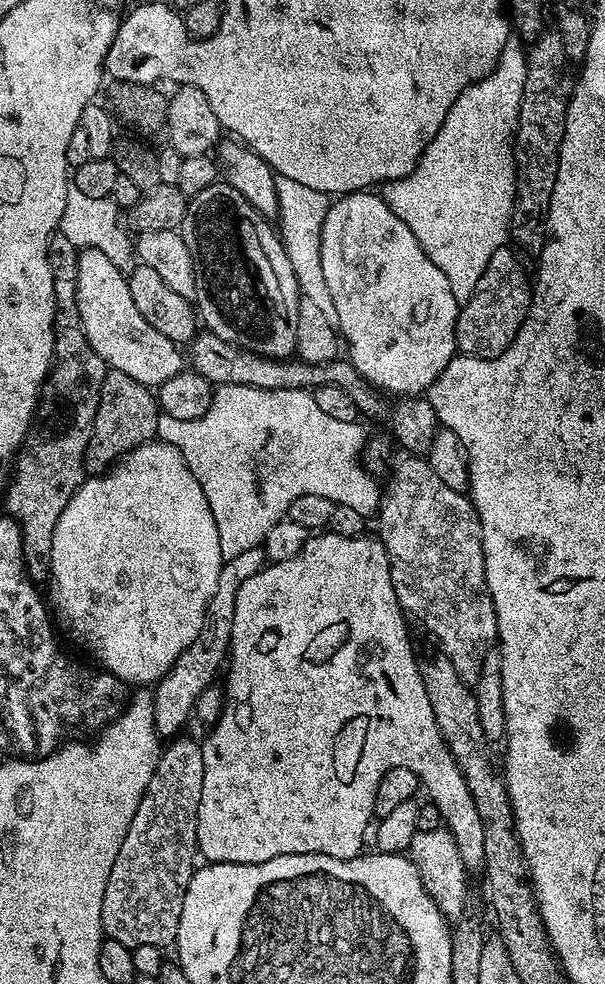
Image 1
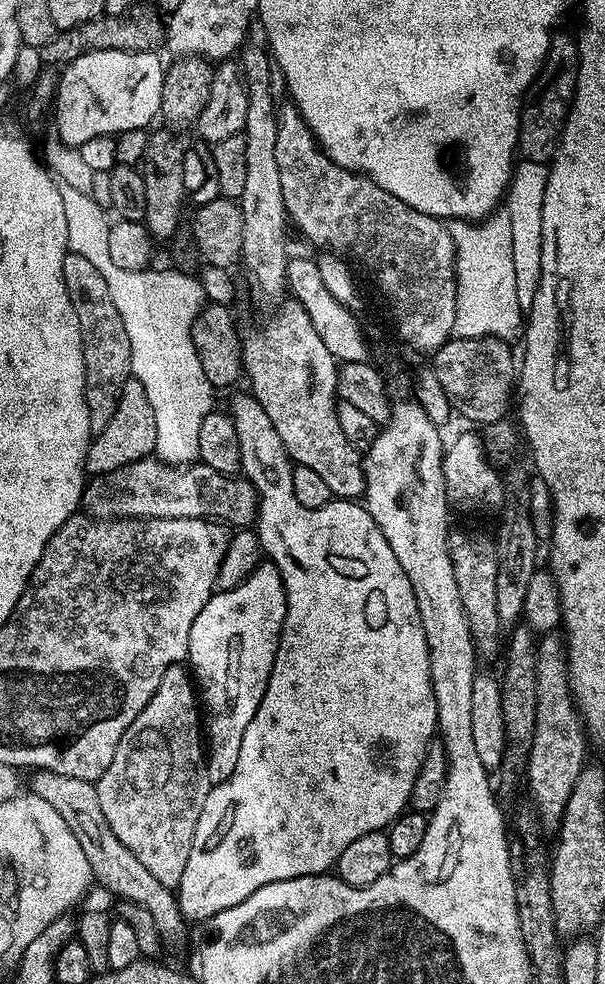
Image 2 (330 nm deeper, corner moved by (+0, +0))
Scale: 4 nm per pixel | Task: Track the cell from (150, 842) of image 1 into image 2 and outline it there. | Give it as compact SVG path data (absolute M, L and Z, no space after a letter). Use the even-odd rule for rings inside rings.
M175 664L162 674L150 702L142 706L138 718L122 734L114 762L95 781L98 802L110 830L118 834L118 842L129 848L162 886L175 890L182 882L194 830L212 785L208 781L198 692L189 669Z

